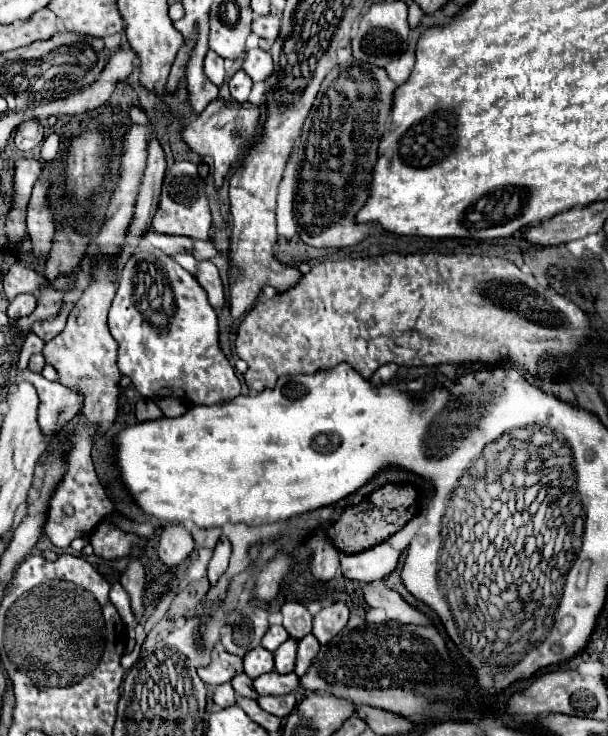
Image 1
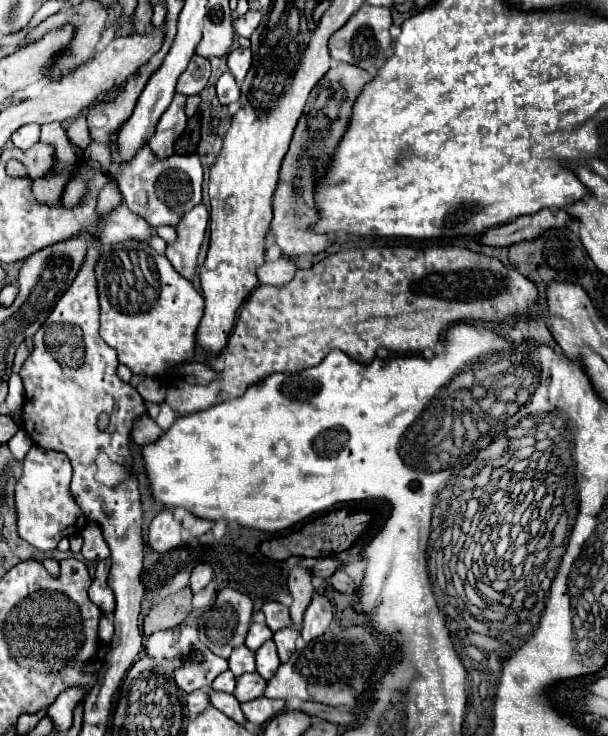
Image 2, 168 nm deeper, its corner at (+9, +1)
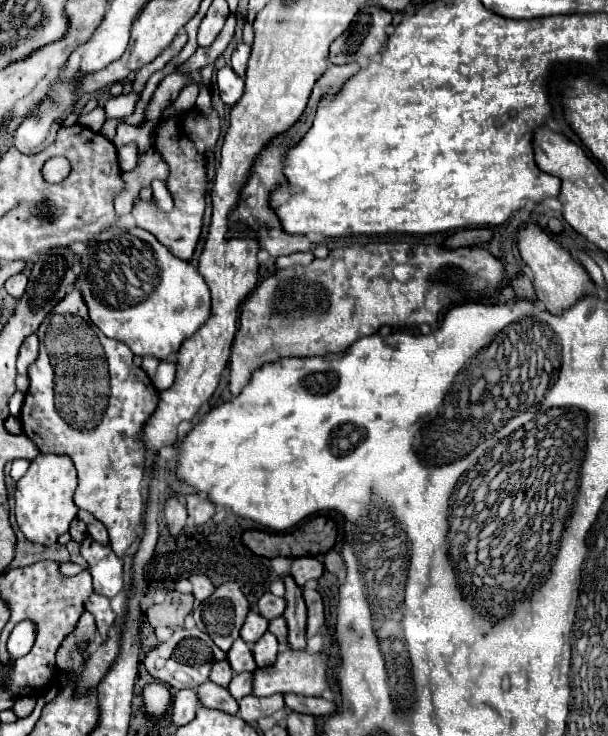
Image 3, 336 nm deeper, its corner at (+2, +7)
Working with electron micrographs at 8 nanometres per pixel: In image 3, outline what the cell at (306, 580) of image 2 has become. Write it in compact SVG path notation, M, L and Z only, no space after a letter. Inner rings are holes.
M285 576L283 578L287 594L287 608L285 608L285 620L289 626L289 644L293 650L301 650L305 648L305 630L307 630L307 604L303 598L301 588L297 588L297 582L293 580L293 576Z

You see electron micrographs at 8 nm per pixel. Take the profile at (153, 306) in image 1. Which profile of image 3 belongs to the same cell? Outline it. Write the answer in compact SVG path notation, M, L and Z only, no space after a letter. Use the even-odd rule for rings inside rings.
M109 228L97 240L87 244L87 250L79 260L81 274L77 286L81 286L93 324L105 336L125 342L137 356L153 356L157 360L165 360L169 354L177 354L183 340L195 334L197 328L201 328L201 324L205 324L205 320L211 316L211 296L205 280L201 280L201 274L193 264L173 256L147 230Z

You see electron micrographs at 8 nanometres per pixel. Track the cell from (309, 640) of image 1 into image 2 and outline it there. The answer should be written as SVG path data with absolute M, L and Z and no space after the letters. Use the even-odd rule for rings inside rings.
M290 626L284 628L284 630L274 632L272 640L274 640L276 648L278 648L280 662L286 662L286 660L290 658L290 654L294 652L294 642L296 642L296 638L298 638L298 630L294 630L294 628L290 628Z

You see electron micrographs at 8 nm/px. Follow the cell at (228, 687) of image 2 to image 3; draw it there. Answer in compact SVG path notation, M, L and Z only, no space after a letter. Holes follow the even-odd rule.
M221 660L221 662L213 664L211 682L215 682L215 684L219 684L219 686L227 688L227 686L229 686L229 682L231 682L231 678L233 678L233 670L231 670L231 666L229 666L229 662L227 662L227 660Z

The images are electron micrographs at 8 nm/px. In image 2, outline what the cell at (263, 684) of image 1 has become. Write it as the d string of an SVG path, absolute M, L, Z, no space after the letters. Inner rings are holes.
M252 672L236 678L236 690L232 694L238 702L250 702L254 698L260 698L264 688L266 688L266 680L258 672Z

